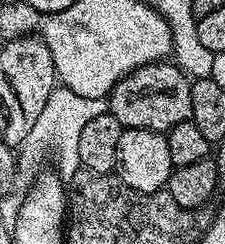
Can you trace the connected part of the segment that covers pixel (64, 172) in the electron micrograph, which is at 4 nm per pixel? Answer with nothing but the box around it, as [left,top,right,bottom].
[20,85,108,184]

